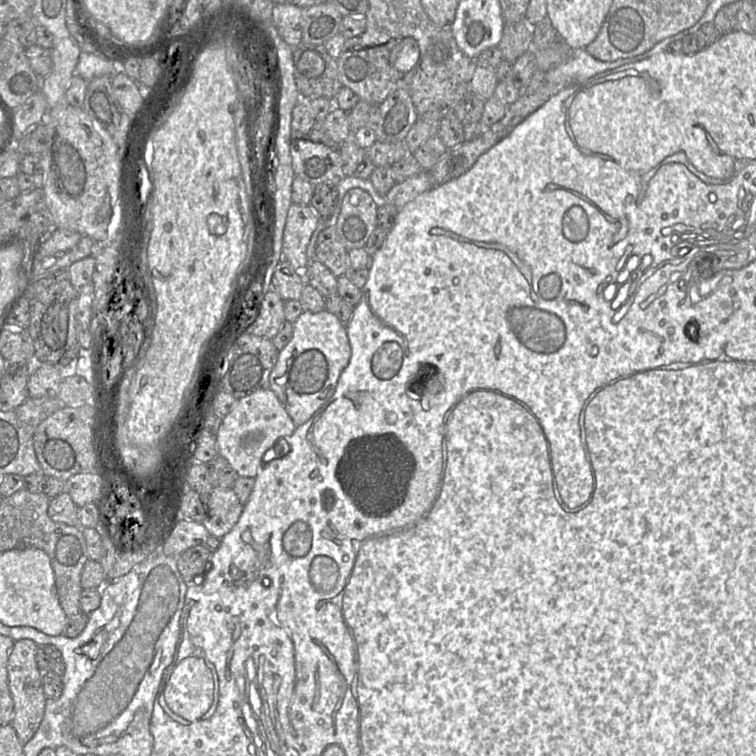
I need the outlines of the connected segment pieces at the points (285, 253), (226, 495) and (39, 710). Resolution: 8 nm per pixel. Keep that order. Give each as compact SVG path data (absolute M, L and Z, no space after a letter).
M292 203L283 233L282 258L296 271L303 271L307 264L307 246L318 225L318 215L311 205Z
M214 488L206 497L206 518L201 522L210 535L221 539L238 521L243 504L231 488Z
M29 639L15 641L7 662L8 686L14 703L11 725L22 743L26 744L35 734L44 717L46 696L42 686L42 672L37 666L38 645Z

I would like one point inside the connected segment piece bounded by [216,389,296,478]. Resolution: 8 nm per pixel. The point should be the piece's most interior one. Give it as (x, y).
(258, 421)

